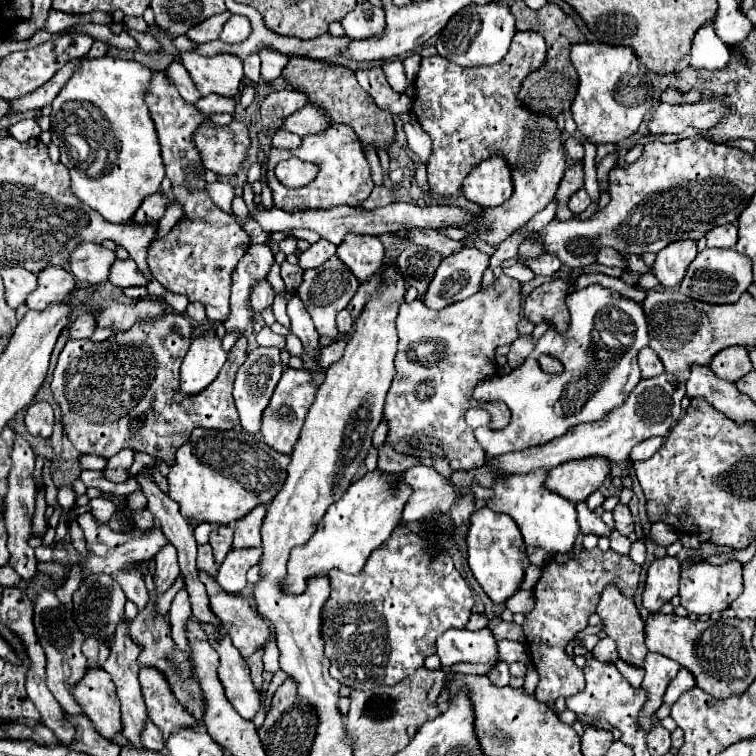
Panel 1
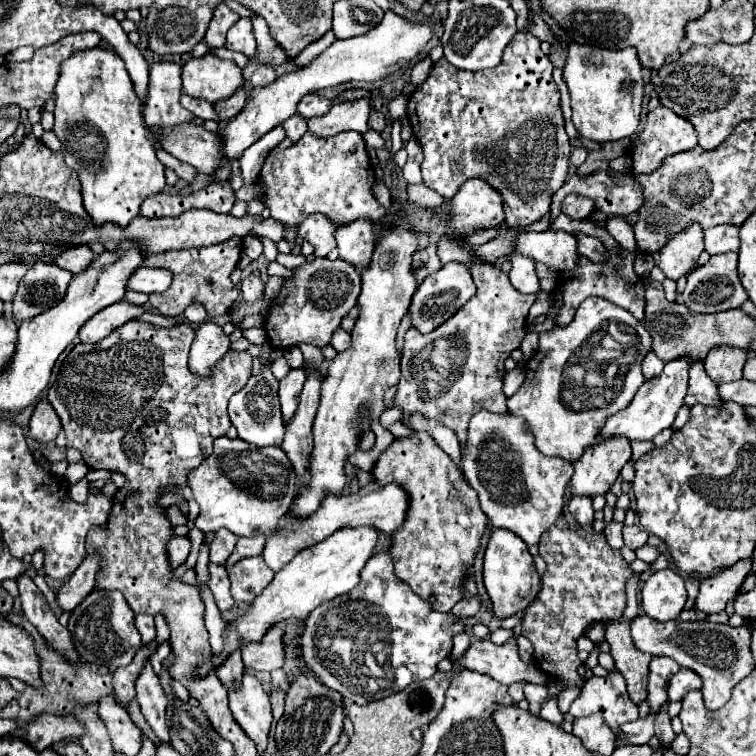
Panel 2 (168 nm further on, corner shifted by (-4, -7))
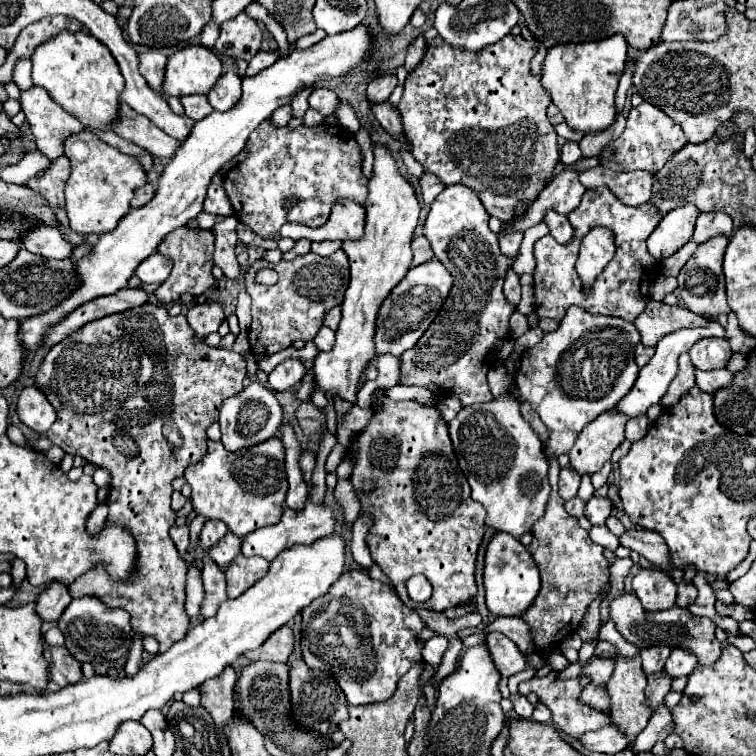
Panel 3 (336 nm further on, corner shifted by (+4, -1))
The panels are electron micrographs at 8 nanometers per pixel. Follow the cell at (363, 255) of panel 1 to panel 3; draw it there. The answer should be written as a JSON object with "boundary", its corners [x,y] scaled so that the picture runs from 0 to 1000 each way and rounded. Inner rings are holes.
{"boundary":[[[447,266],[439,274],[431,298],[413,303],[397,295],[378,295],[370,303],[370,311],[384,316],[405,313],[410,319],[474,319],[481,311],[481,287],[484,276],[479,271],[471,271],[468,266]]]}

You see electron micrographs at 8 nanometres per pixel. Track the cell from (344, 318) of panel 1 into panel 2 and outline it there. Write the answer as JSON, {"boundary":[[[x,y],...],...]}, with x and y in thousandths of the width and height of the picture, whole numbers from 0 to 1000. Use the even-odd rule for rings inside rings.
{"boundary":[[[447,433],[447,435],[442,438],[442,443],[439,443],[437,456],[439,456],[447,467],[452,467],[452,464],[458,464],[458,462],[463,459],[463,443],[460,443],[452,433]]]}

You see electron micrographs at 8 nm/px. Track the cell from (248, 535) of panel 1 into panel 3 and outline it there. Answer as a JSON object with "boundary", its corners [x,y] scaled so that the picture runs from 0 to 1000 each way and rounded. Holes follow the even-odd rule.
{"boundary":[[[299,705],[286,724],[278,726],[278,737],[286,742],[286,747],[291,753],[296,753],[302,745],[310,742],[310,737],[317,731],[317,724],[320,724],[320,713],[310,705]]]}

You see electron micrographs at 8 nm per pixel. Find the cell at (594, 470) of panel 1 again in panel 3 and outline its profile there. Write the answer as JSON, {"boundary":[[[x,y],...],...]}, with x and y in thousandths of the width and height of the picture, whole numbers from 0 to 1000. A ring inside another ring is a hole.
{"boundary":[[[796,546],[783,557],[783,562],[772,565],[762,589],[751,599],[754,615],[765,628],[783,628],[796,620],[802,610],[807,610],[810,597],[825,583],[825,562],[831,552],[820,546]]]}

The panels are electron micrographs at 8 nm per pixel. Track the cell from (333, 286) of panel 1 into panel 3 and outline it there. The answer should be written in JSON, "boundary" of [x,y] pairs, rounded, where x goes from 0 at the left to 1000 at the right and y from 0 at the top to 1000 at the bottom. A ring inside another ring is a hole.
{"boundary":[[[452,329],[437,340],[423,340],[418,335],[397,337],[386,345],[354,348],[349,343],[331,351],[325,361],[325,385],[333,393],[333,430],[328,438],[331,459],[341,470],[360,470],[370,462],[384,459],[392,448],[413,451],[429,427],[431,414],[455,398],[455,388],[463,372],[460,340]],[[344,356],[362,356],[368,361],[368,374],[360,380],[341,377],[336,364]]]}

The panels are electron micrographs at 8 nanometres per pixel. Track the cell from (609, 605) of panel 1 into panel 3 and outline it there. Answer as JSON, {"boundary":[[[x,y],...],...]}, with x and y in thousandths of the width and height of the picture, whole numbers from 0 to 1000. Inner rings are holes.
{"boundary":[[[847,866],[839,869],[815,869],[812,893],[802,903],[802,911],[810,922],[810,954],[831,975],[836,988],[839,975],[854,962],[862,938],[852,922],[854,896],[849,888]]]}

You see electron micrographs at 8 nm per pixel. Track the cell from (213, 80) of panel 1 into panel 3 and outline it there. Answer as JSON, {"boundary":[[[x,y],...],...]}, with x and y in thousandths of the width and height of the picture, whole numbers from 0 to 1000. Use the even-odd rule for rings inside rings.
{"boundary":[[[251,60],[222,78],[217,123],[233,128],[257,123],[272,126],[291,104],[291,99],[294,99],[291,75],[283,67],[270,65],[267,60]]]}

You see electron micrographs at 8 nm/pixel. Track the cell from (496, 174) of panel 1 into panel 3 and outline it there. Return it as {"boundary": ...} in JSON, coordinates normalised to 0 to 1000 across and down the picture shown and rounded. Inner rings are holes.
{"boundary":[[[606,242],[593,245],[571,269],[566,290],[561,295],[561,311],[569,316],[574,337],[601,366],[601,380],[595,382],[595,393],[590,396],[587,406],[582,409],[579,419],[563,435],[563,440],[553,448],[553,454],[529,470],[529,509],[579,509],[590,515],[590,522],[601,522],[608,528],[614,538],[651,530],[651,520],[646,515],[643,493],[648,483],[656,478],[656,459],[661,462],[667,451],[675,448],[675,417],[683,411],[667,385],[667,361],[672,356],[672,345],[659,329],[659,313],[646,303],[648,284],[643,282],[635,261],[622,247]]]}

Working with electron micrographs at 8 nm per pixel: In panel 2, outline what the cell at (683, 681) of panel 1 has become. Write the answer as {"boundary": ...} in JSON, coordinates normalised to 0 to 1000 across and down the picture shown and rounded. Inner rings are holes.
{"boundary":[[[899,882],[899,888],[884,903],[884,925],[899,927],[910,914],[926,911],[926,909],[929,909],[929,898],[915,885]]]}

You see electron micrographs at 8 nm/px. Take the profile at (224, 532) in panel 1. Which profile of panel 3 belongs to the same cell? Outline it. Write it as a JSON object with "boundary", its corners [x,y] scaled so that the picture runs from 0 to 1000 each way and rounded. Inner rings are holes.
{"boundary":[[[272,689],[270,700],[265,705],[265,718],[267,718],[270,729],[275,731],[278,724],[283,724],[299,705],[302,705],[302,697],[294,689]]]}

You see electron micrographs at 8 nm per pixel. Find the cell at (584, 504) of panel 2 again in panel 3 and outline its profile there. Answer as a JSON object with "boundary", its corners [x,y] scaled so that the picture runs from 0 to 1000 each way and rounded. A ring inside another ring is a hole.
{"boundary":[[[754,618],[743,620],[743,623],[741,623],[741,657],[743,657],[746,663],[759,660],[762,652],[765,652],[765,644],[767,644],[767,631],[765,631],[765,626],[759,626]]]}

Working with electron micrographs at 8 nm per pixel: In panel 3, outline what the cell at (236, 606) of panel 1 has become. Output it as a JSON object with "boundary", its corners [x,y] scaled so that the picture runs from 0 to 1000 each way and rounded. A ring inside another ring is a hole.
{"boundary":[[[381,827],[365,832],[352,848],[349,853],[344,853],[344,858],[328,861],[323,864],[323,869],[328,874],[370,874],[376,877],[386,861],[389,853],[389,843],[386,843],[386,832]]]}

